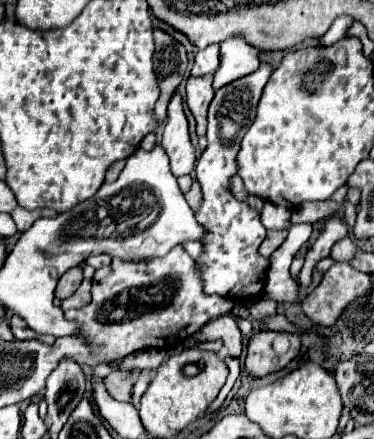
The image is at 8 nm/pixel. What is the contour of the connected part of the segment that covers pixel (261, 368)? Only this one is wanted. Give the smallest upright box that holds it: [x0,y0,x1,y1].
[245,331,301,377]

